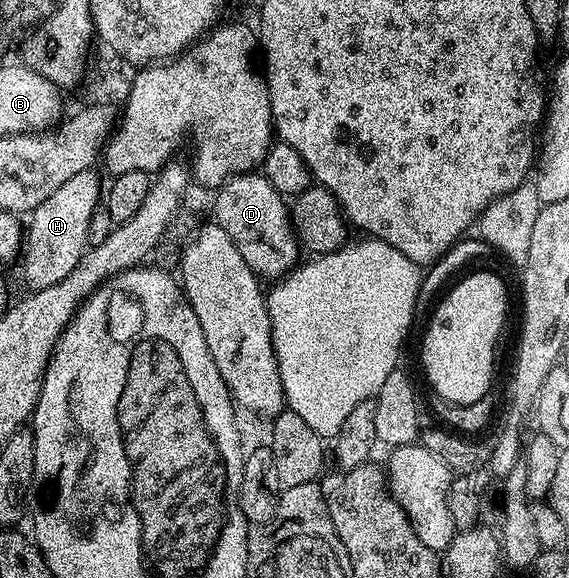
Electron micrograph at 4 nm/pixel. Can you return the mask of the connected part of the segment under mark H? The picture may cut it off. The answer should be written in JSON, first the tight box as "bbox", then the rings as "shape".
{"bbox":[18,170,102,292],"shape":[[[89,170],[74,174],[74,178],[62,182],[62,186],[58,186],[58,190],[54,190],[54,194],[27,217],[22,255],[18,260],[25,289],[37,292],[46,286],[54,286],[78,266],[86,251],[87,223],[102,200],[100,180],[94,173]]]}

